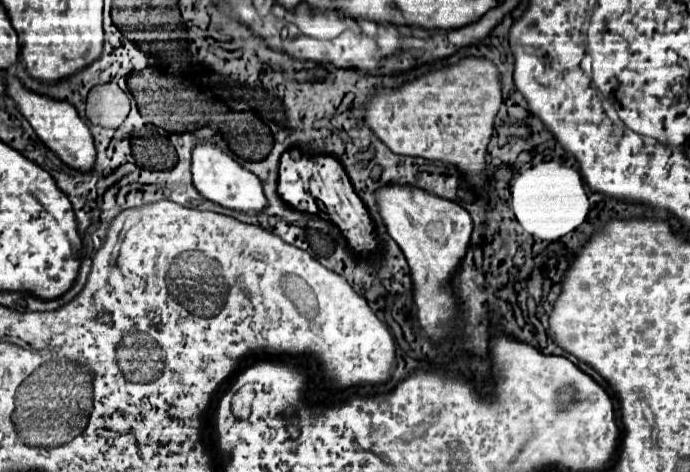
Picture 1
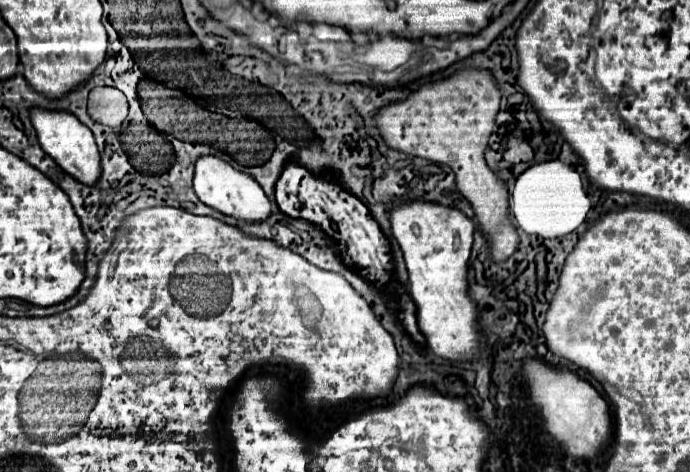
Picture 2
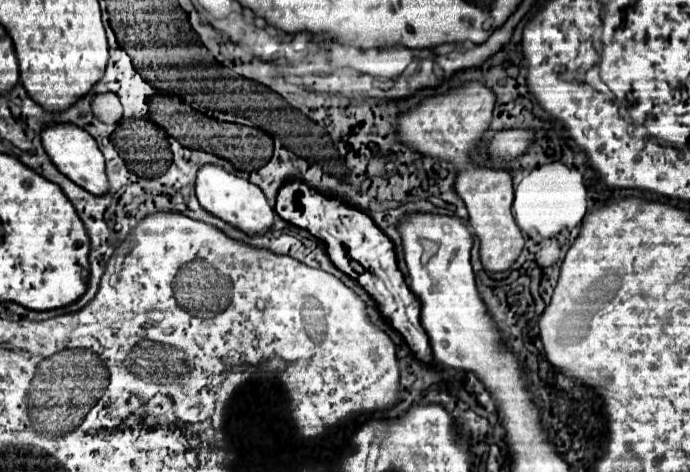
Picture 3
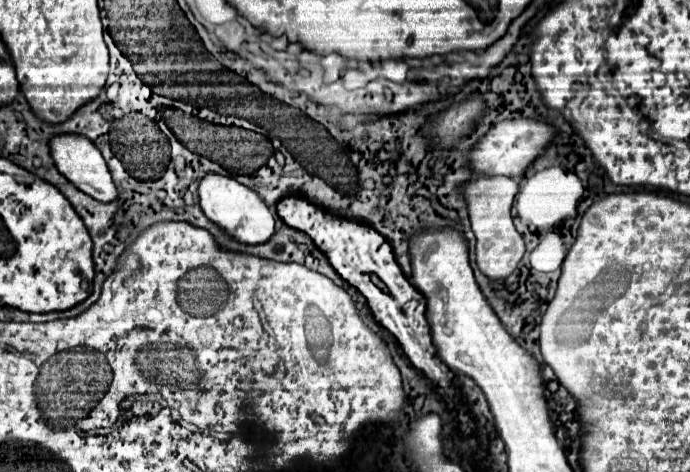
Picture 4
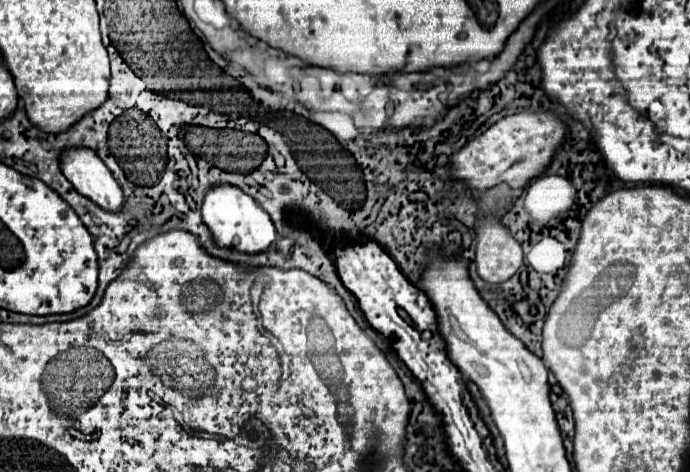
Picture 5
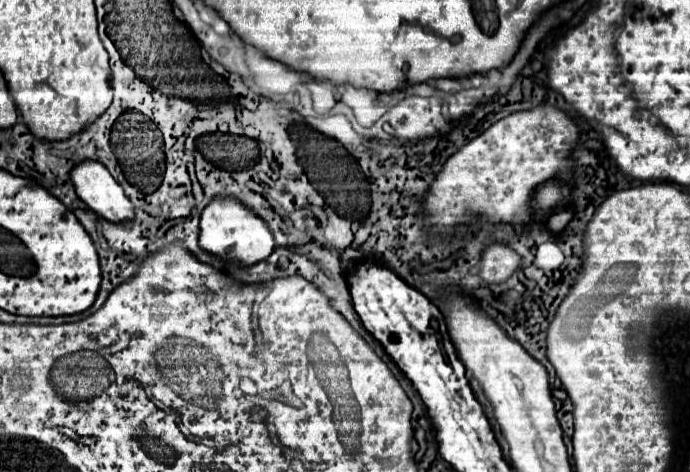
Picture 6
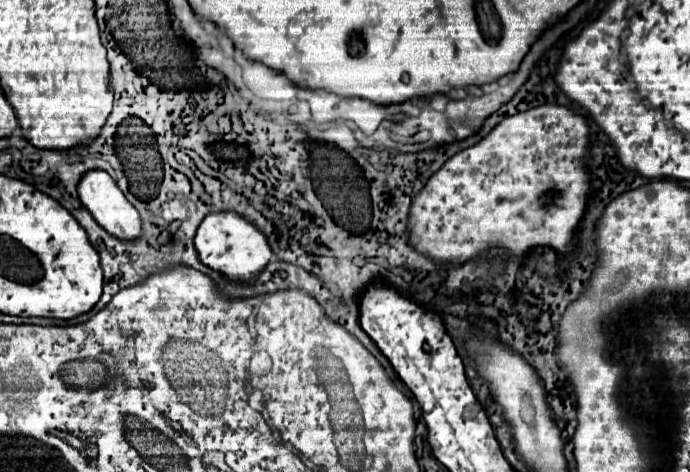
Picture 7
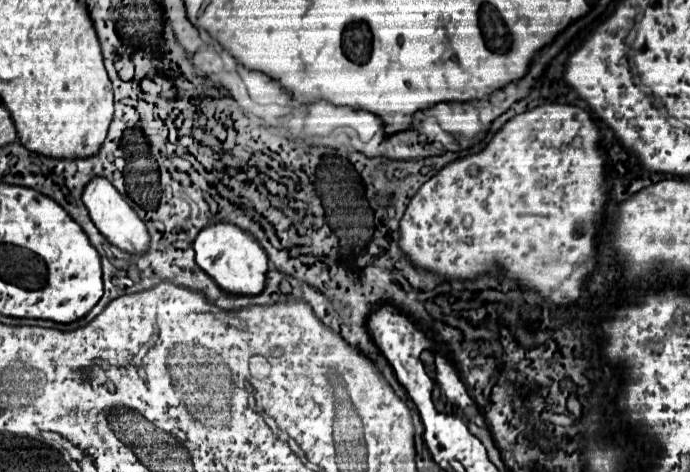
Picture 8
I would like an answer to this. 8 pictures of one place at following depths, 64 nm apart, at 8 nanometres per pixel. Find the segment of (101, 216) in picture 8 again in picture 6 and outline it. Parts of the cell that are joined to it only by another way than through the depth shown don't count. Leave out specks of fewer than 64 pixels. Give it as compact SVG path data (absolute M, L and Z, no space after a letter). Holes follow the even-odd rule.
M82 160L70 170L70 178L78 198L98 212L98 216L110 222L132 220L132 204L104 164Z

